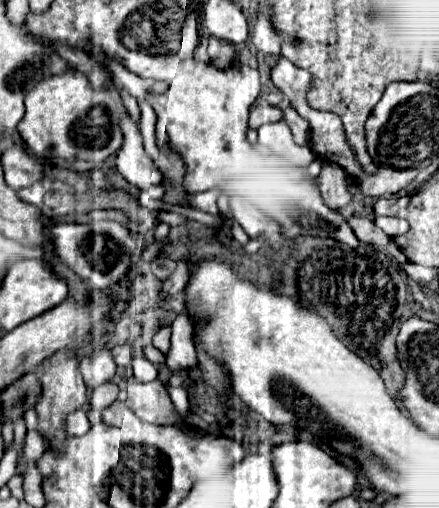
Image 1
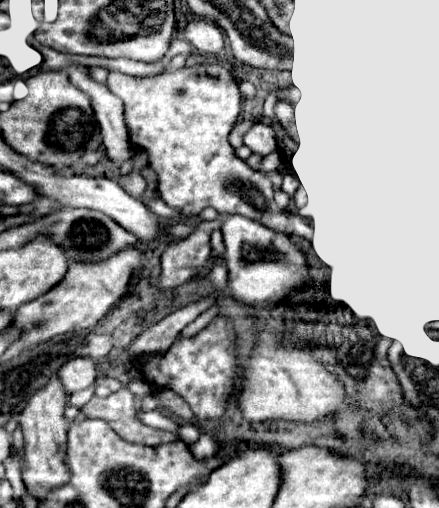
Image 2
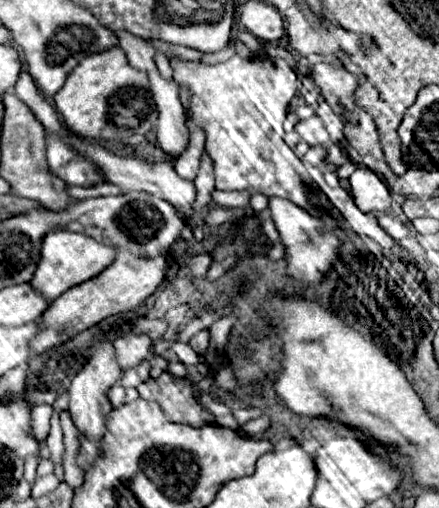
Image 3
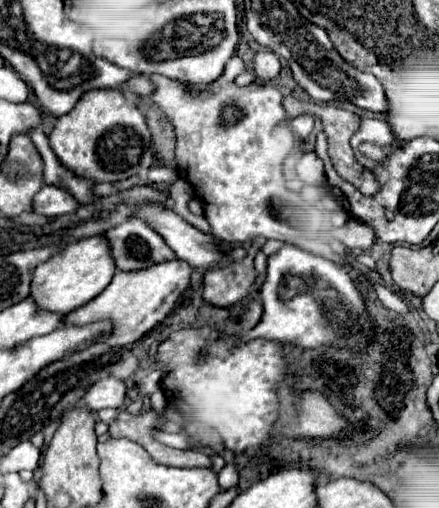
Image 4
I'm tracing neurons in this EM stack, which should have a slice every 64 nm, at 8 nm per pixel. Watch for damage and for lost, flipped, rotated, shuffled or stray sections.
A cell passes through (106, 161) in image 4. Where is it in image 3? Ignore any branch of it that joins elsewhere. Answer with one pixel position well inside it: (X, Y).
(105, 99)

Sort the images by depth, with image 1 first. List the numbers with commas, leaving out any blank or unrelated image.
1, 3, 2, 4

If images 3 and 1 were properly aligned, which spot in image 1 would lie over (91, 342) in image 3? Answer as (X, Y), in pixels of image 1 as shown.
(56, 369)

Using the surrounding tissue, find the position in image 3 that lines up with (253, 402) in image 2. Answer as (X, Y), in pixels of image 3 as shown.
(302, 389)

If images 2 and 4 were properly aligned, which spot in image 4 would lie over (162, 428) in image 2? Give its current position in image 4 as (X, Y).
(190, 450)

